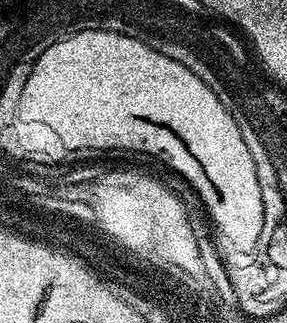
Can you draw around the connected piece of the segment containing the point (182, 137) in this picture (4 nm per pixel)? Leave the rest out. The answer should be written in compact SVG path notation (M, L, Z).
M80 31L51 44L38 56L32 63L30 80L26 80L26 88L22 88L21 99L24 106L20 111L24 115L48 122L48 126L72 146L124 146L133 155L149 154L165 162L196 189L192 189L195 197L203 203L206 214L212 217L221 240L234 252L252 252L261 245L255 235L262 234L262 193L254 160L238 124L210 87L177 60L130 36L112 31Z

